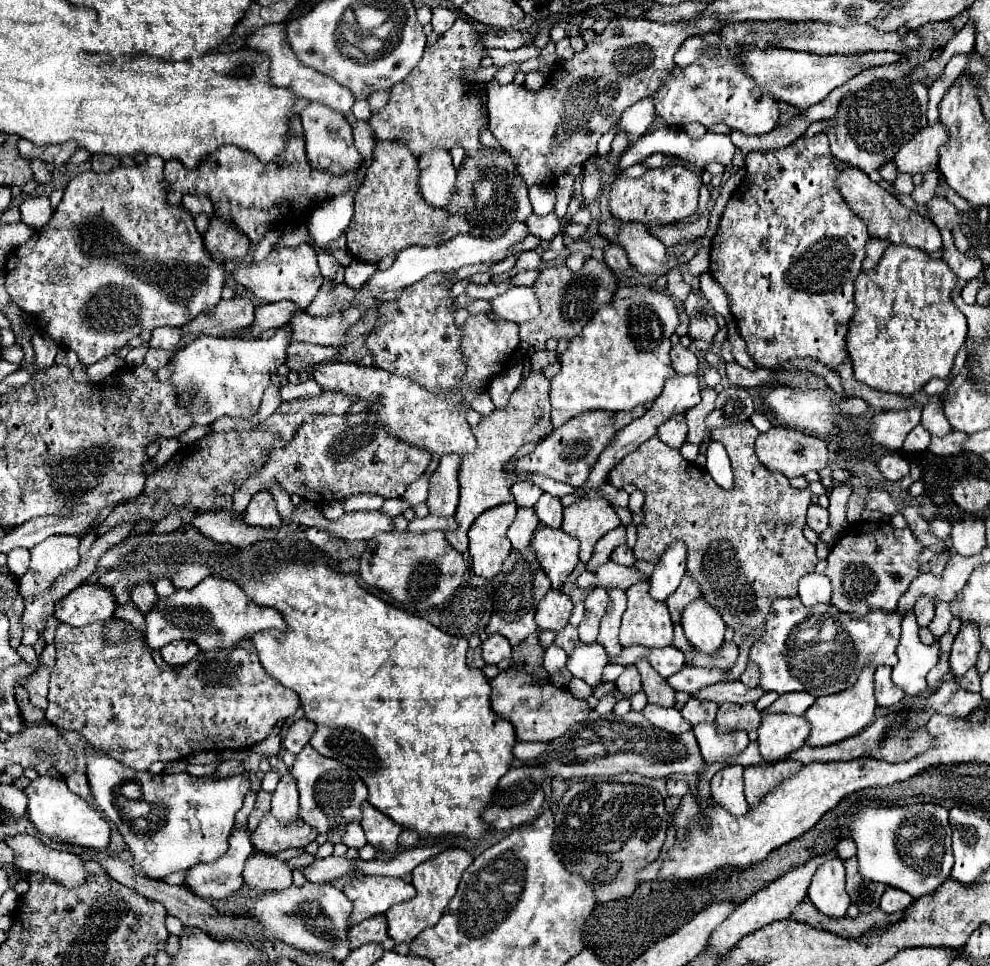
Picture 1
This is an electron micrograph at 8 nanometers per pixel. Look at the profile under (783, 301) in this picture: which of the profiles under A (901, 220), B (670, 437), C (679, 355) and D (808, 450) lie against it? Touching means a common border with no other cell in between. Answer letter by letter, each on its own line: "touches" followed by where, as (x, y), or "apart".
A: touches (849, 207)
B: apart
C: apart
D: apart

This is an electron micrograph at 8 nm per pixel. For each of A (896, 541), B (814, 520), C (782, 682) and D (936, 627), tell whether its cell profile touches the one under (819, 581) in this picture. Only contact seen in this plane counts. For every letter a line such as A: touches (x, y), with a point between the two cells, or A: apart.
A: touches (830, 585)
B: apart
C: touches (811, 605)
D: apart

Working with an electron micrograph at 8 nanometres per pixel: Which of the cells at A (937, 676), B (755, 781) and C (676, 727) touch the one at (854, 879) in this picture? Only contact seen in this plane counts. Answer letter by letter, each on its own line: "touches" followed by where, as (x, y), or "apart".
A: apart
B: apart
C: apart

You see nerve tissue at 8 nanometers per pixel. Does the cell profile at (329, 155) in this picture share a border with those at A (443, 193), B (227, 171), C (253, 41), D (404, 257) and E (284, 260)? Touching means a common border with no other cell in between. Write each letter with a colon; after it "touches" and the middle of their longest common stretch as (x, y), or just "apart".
A: apart
B: touches (307, 157)
C: touches (327, 106)
D: apart
E: apart

